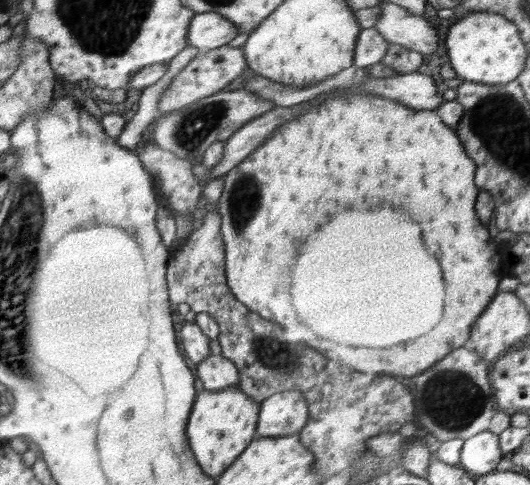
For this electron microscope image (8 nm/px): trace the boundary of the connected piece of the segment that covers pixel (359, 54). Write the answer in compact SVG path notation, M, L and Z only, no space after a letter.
M374 26L363 29L357 37L352 64L357 68L366 68L382 62L389 45L390 42L387 42Z

